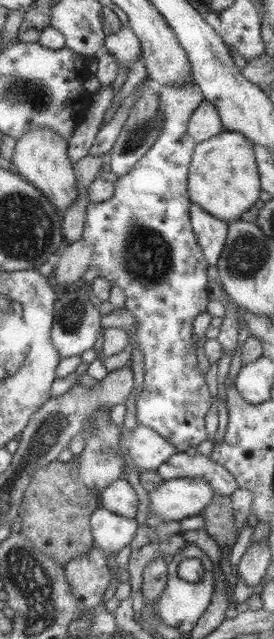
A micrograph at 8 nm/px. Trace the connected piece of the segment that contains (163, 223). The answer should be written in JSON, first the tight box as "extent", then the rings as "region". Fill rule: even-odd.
{"extent":[81,79,213,452],"region":[[[190,79],[187,83],[176,85],[175,87],[158,86],[156,87],[158,97],[158,110],[163,121],[161,122],[161,131],[158,133],[158,138],[152,143],[152,146],[142,155],[142,158],[138,159],[138,163],[134,164],[134,167],[123,176],[117,178],[113,183],[114,193],[110,199],[104,202],[89,203],[86,206],[86,213],[84,214],[84,227],[82,227],[81,240],[86,246],[92,248],[91,264],[98,273],[98,276],[105,278],[111,286],[119,286],[124,291],[126,300],[124,301],[124,308],[128,310],[130,316],[134,316],[134,322],[136,322],[135,330],[133,334],[129,334],[130,341],[134,341],[137,345],[140,345],[143,354],[143,385],[137,396],[135,397],[135,418],[138,425],[151,428],[154,432],[157,432],[162,438],[165,438],[177,452],[185,452],[188,448],[197,446],[203,440],[208,438],[205,431],[205,416],[207,410],[211,407],[213,402],[212,396],[207,389],[205,381],[205,374],[198,369],[196,363],[196,348],[195,342],[192,341],[190,329],[192,323],[198,314],[206,313],[206,306],[209,303],[209,296],[207,290],[207,276],[205,273],[207,262],[204,260],[201,249],[196,243],[196,238],[192,233],[190,227],[190,200],[187,192],[187,177],[188,167],[190,167],[191,156],[195,142],[190,138],[187,131],[188,121],[194,109],[203,101],[203,94],[200,92],[198,86]]]}

